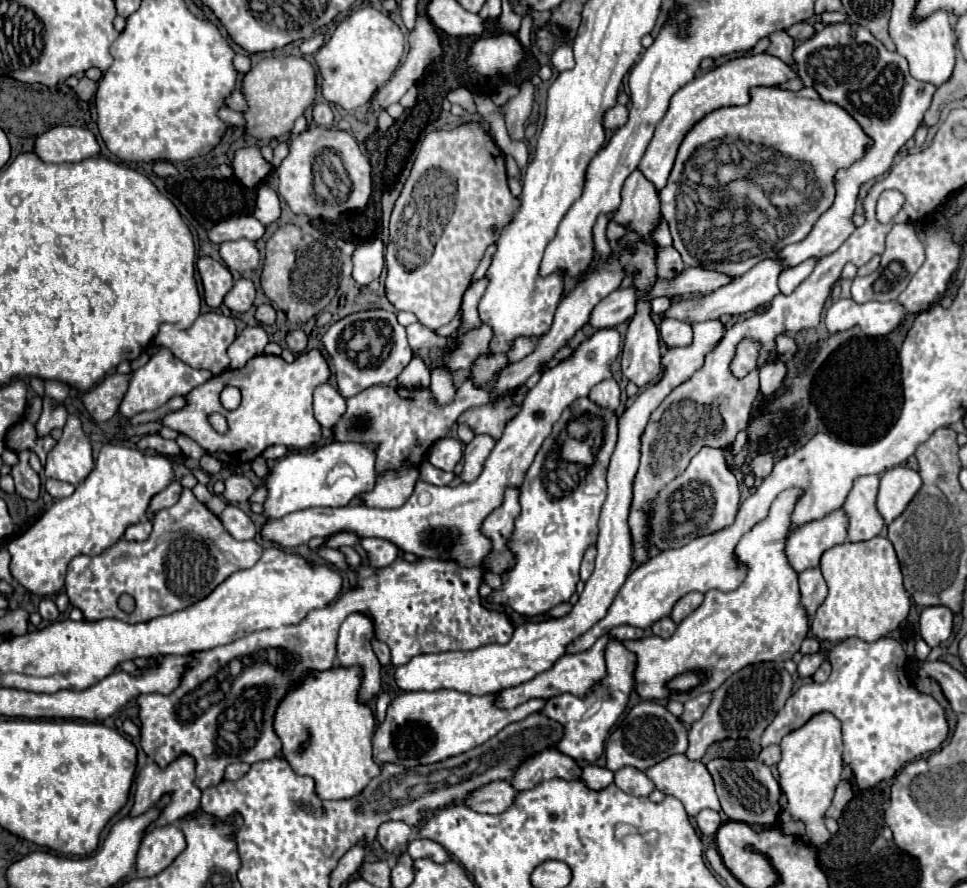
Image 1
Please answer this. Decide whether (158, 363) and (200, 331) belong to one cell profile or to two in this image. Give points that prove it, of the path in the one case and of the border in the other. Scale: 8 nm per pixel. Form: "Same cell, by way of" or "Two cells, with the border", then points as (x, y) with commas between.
Two cells, with the border (150, 357), (159, 348), (168, 348), (175, 355), (175, 358), (179, 358), (185, 364), (189, 364), (193, 368), (209, 370), (214, 375)

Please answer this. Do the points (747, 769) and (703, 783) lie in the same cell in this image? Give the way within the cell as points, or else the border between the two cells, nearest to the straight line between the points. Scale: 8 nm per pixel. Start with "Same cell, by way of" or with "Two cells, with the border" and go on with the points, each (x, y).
Two cells, with the border (706, 765), (707, 770), (709, 770), (709, 772), (711, 773), (711, 776), (713, 777), (715, 783), (716, 793), (721, 803), (722, 814)

